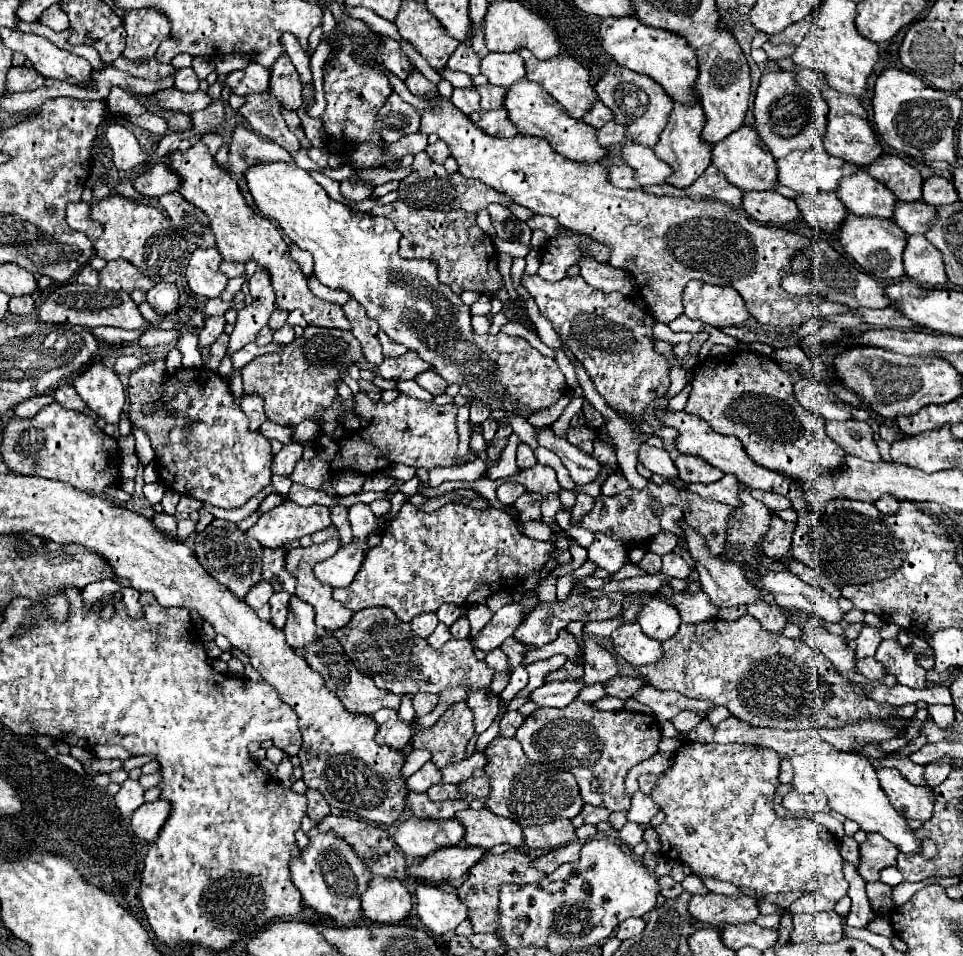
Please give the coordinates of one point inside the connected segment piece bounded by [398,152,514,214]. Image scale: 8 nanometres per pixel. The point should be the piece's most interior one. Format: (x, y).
(429, 186)

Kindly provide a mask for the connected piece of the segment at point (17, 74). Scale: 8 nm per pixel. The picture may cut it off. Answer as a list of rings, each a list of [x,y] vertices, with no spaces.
[[[16,66],[16,68],[8,70],[8,76],[6,76],[6,94],[36,90],[36,86],[42,86],[42,84],[44,84],[44,78],[34,68]]]

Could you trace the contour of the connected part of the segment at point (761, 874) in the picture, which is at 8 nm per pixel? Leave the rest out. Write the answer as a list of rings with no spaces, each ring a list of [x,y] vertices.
[[[684,742],[670,770],[666,770],[652,798],[662,806],[666,822],[656,826],[660,836],[660,854],[674,862],[686,862],[702,878],[712,876],[726,880],[734,886],[752,888],[762,894],[778,892],[820,892],[822,896],[838,902],[848,892],[848,882],[842,874],[840,844],[838,840],[812,818],[780,818],[772,810],[774,792],[780,786],[780,756],[770,748],[760,746],[740,746],[740,744],[700,744]]]

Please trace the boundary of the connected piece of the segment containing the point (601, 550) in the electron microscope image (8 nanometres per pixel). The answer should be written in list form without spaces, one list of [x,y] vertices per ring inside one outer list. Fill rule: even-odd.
[[[601,532],[594,534],[592,546],[588,548],[588,560],[596,562],[600,568],[608,570],[610,574],[618,572],[626,564],[632,564],[626,546]]]

